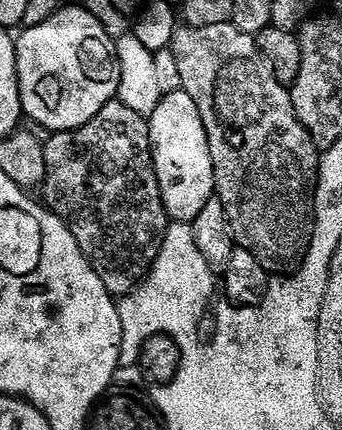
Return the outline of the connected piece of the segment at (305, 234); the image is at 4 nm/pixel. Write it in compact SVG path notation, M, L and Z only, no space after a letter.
M230 23L196 29L179 27L172 35L169 48L177 61L182 89L197 103L207 132L215 176L214 196L223 205L232 242L249 251L268 274L286 274L306 254L313 229L312 189L321 160L320 154L315 154L316 142L297 119L290 92L264 73L254 36L243 34Z

